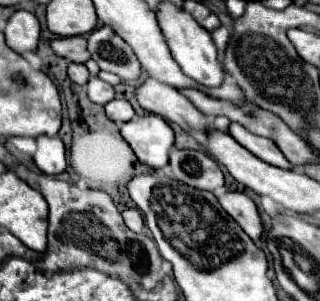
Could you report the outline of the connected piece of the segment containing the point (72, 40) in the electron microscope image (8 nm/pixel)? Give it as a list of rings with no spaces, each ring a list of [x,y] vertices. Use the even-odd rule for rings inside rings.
[[[68,36],[68,38],[54,38],[50,40],[52,50],[70,60],[70,62],[86,62],[90,58],[86,50],[86,38],[84,36]]]

